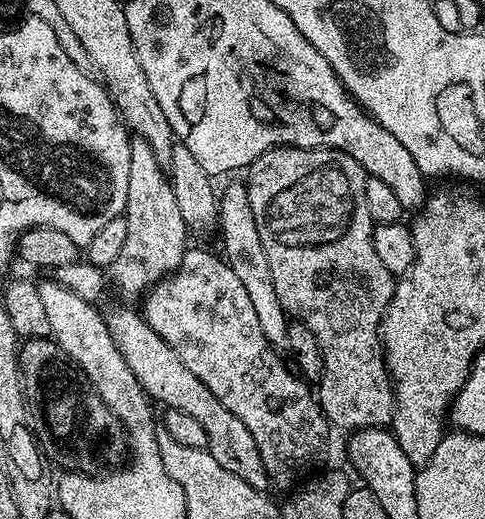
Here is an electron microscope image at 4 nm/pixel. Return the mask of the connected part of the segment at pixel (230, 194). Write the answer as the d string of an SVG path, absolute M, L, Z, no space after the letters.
M245 183L230 184L221 189L218 197L218 230L222 230L221 255L227 264L232 266L236 278L244 285L244 291L252 301L256 310L256 318L260 318L260 330L264 330L264 338L273 348L286 348L288 338L288 319L284 306L280 306L280 297L276 294L276 286L272 286L272 270L268 270L268 254L264 254L264 242L260 242L260 230L256 230L256 218L252 218L252 202L248 202L248 190Z

